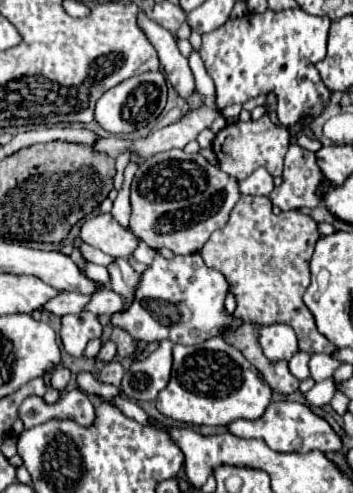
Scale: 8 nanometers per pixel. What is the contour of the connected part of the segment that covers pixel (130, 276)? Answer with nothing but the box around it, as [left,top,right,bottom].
[108,258,138,306]

